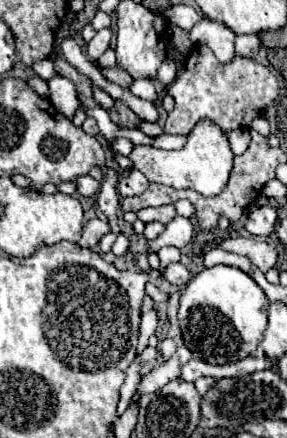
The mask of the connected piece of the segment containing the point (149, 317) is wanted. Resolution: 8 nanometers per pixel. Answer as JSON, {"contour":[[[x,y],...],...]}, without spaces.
{"contour":[[[147,312],[141,316],[141,334],[139,334],[139,346],[137,346],[137,352],[143,352],[143,348],[147,348],[147,340],[151,334],[155,334],[155,328],[157,328],[157,316],[155,312]]]}

